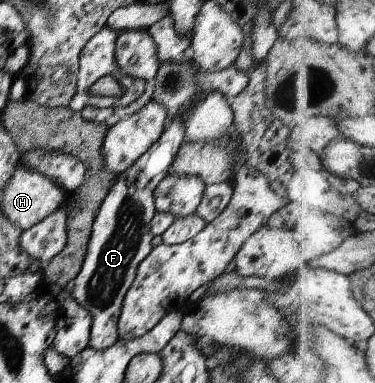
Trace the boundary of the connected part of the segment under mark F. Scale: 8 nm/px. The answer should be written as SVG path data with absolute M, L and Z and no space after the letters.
M174 115L166 121L162 135L150 145L143 155L122 173L116 175L115 181L98 207L91 226L90 237L86 247L80 271L70 288L70 296L78 306L84 307L91 317L88 347L102 351L114 345L117 338L117 320L122 308L126 291L135 277L138 263L150 253L153 238L148 231L148 223L154 213L152 193L166 173L183 143L184 115Z

